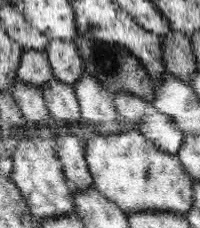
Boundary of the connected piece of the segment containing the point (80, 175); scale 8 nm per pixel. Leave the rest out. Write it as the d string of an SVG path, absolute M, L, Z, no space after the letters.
M66 134L66 137L56 139L60 151L58 157L64 165L64 173L68 177L70 183L74 183L75 191L86 191L90 187L94 187L92 174L90 173L85 158L85 147L83 143L78 141L74 134Z

